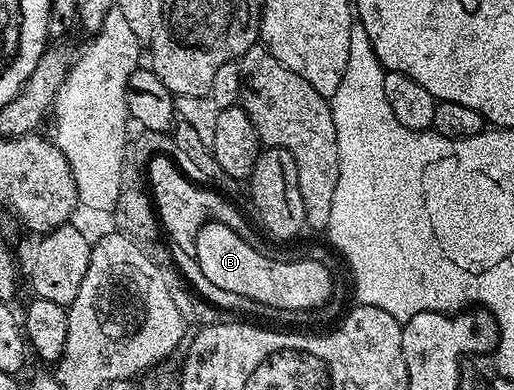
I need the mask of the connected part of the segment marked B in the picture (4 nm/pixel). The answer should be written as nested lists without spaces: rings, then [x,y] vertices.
[[[209,222],[199,232],[192,252],[192,257],[197,258],[197,266],[201,269],[200,277],[224,291],[235,292],[238,296],[245,296],[249,300],[257,301],[262,308],[269,309],[270,306],[273,310],[317,310],[325,301],[334,297],[334,280],[323,264],[309,259],[290,261],[285,256],[268,258],[267,255],[260,254],[252,246],[253,244],[250,239],[239,236],[239,232],[227,228],[227,224]]]

